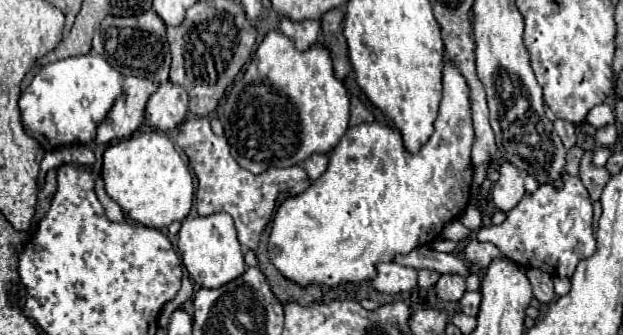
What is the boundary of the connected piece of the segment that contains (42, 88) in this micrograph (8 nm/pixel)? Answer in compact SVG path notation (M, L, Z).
M99 54L73 56L43 66L19 98L23 128L45 150L69 144L91 144L99 122L105 120L121 92L123 76Z

